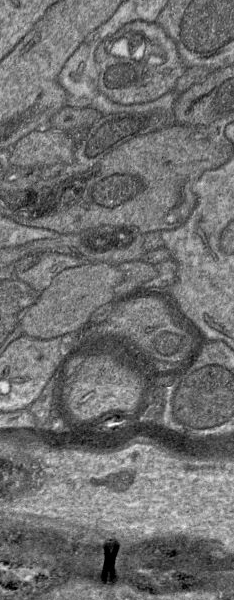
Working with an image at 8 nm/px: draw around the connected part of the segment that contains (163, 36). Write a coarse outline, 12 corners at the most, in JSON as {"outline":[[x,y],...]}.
{"outline":[[156,22],[127,23],[94,56],[120,104],[174,89],[186,70]]}

